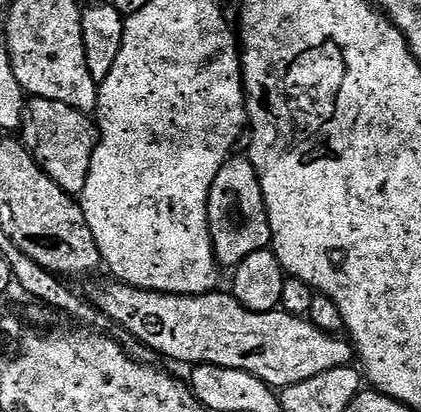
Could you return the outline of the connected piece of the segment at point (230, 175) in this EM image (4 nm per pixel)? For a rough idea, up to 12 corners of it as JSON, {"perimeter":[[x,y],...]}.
{"perimeter":[[232,157],[207,202],[223,269],[271,245],[250,158]]}

